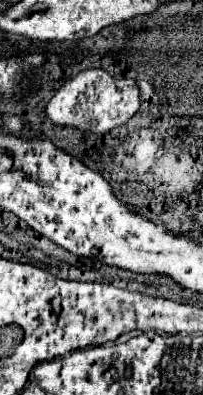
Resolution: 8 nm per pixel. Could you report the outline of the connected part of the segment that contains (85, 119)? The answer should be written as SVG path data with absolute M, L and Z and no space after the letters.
M104 69L80 71L76 77L68 79L46 105L46 117L60 125L90 133L108 133L116 127L126 125L126 121L140 109L140 89L134 79L118 81L110 77Z

